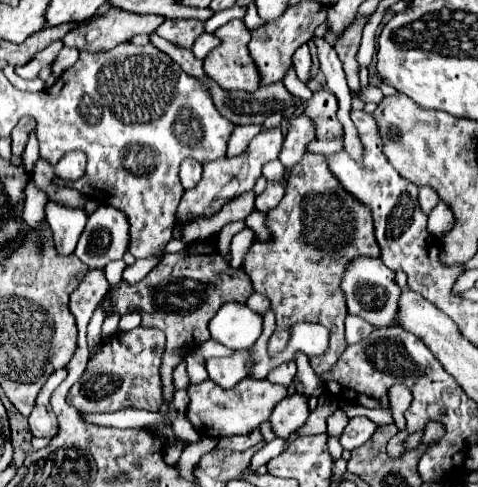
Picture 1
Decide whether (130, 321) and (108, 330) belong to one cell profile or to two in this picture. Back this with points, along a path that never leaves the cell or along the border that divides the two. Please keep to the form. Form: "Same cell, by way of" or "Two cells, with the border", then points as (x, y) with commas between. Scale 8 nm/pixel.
Two cells, with the border (118, 332), (118, 323), (121, 316)

